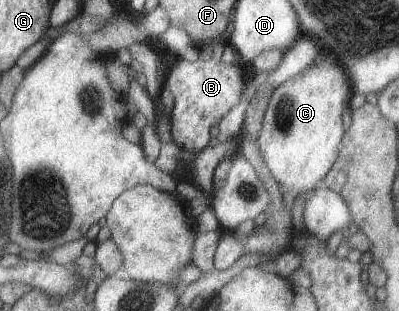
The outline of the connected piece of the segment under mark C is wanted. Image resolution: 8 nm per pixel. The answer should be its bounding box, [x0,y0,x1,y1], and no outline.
[256,50,351,197]

